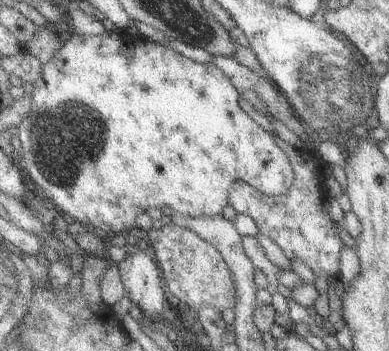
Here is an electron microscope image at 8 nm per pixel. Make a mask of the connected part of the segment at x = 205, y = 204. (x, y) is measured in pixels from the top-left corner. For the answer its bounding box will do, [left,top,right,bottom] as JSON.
[17,32,294,236]

